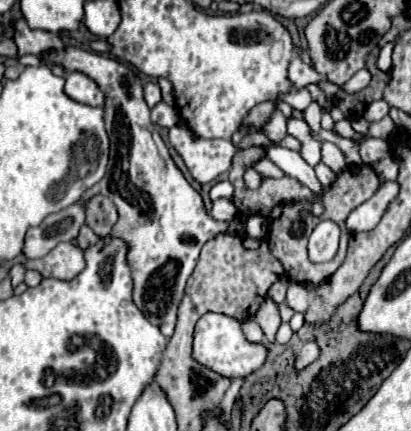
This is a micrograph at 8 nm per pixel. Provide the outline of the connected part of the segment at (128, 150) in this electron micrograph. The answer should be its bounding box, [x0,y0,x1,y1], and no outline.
[38,47,228,339]

